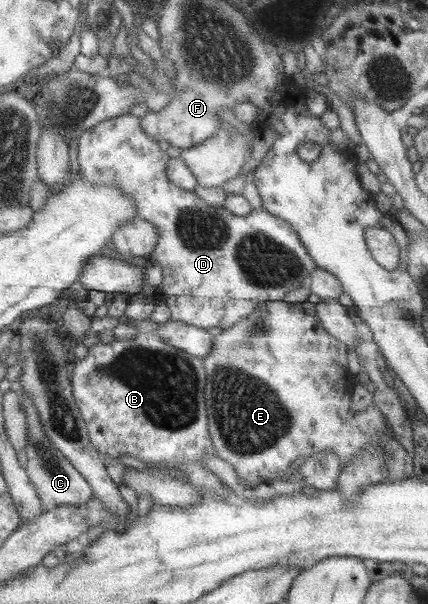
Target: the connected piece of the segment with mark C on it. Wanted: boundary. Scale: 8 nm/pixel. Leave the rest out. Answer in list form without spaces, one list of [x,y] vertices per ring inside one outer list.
[[[23,393],[22,403],[28,414],[29,421],[29,444],[26,446],[28,457],[28,471],[34,480],[36,489],[42,498],[44,510],[62,507],[63,505],[81,506],[89,504],[94,497],[93,487],[87,479],[81,474],[80,470],[57,448],[51,439],[47,436],[42,422],[40,421],[37,409],[33,404],[32,398],[28,394]]]

